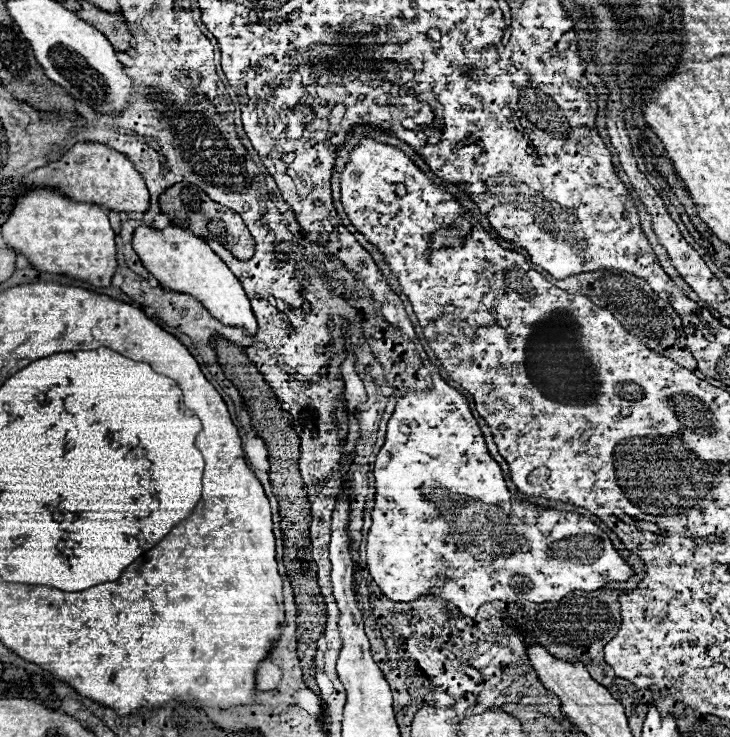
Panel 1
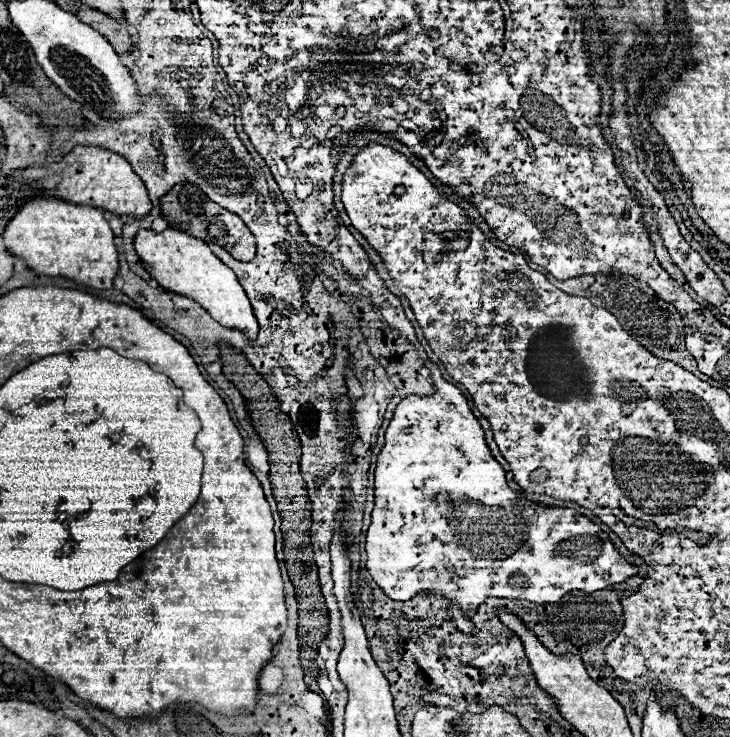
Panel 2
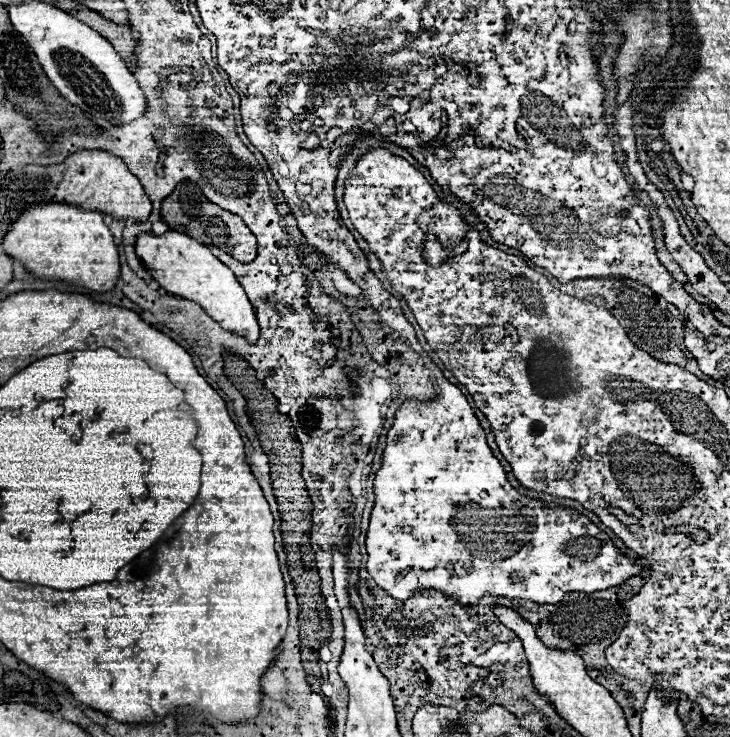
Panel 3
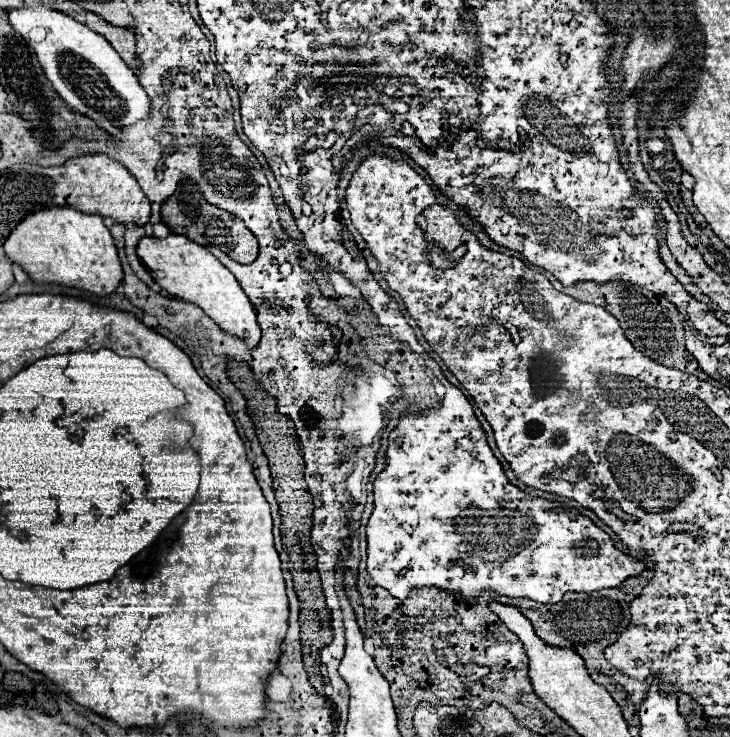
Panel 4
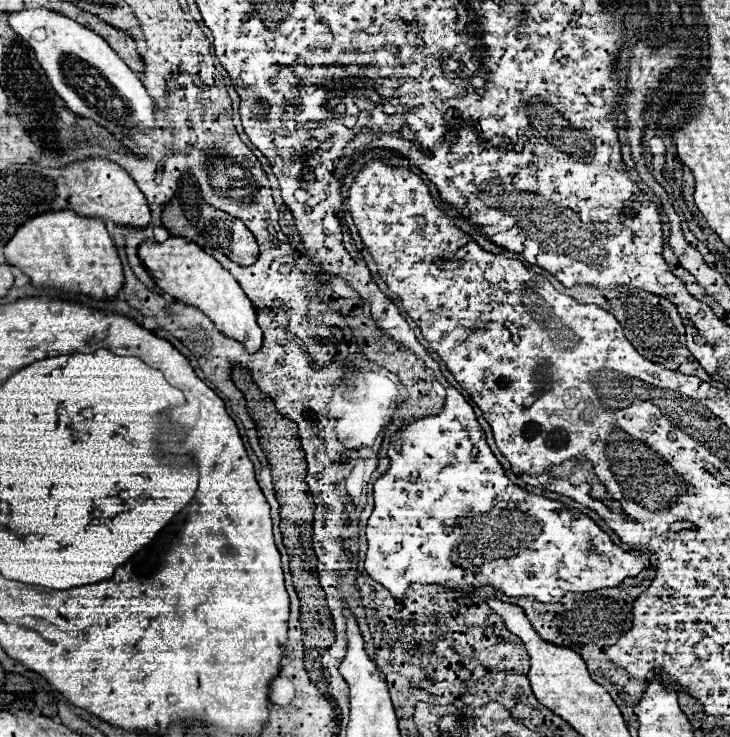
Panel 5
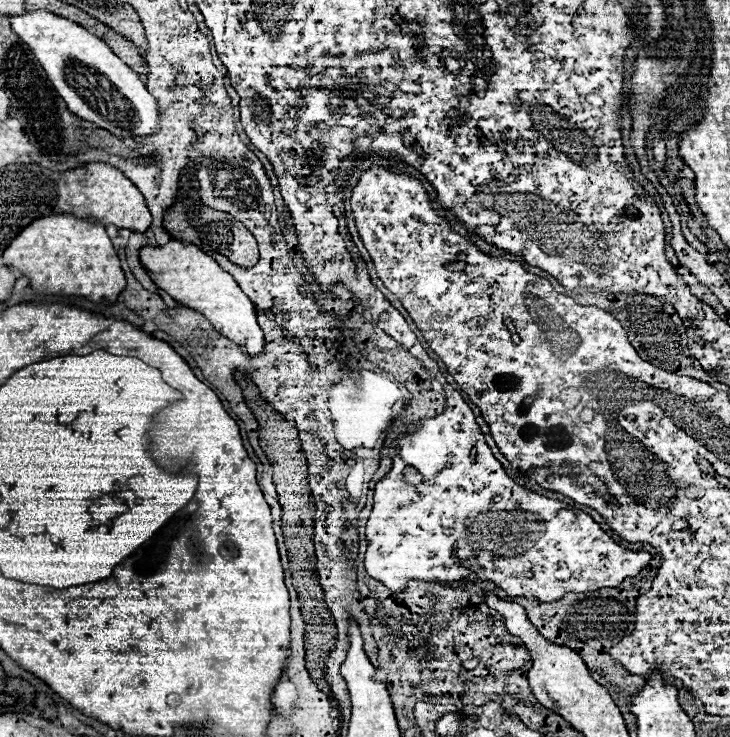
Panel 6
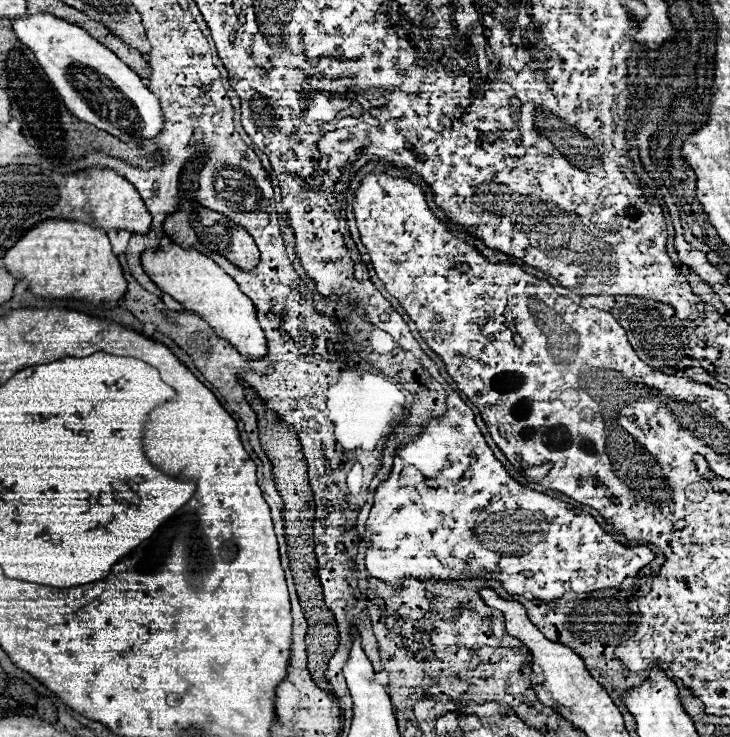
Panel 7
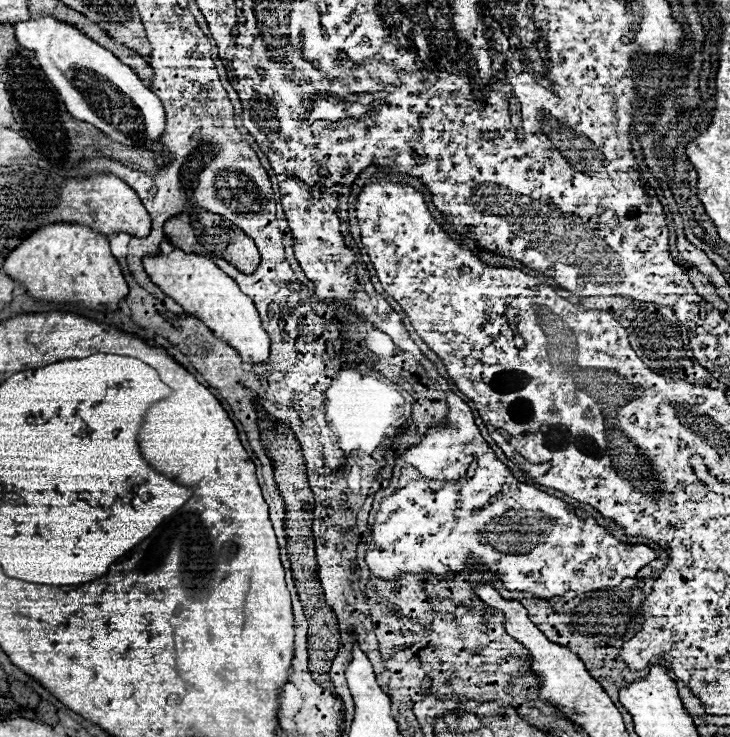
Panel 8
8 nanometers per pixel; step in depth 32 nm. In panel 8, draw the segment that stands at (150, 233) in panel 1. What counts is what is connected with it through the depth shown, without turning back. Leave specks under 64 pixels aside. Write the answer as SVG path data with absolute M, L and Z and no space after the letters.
M172 248L170 254L156 254L144 256L142 260L144 270L148 272L150 280L170 298L174 298L184 312L200 318L216 338L226 340L232 348L238 350L244 362L266 362L270 356L270 340L266 330L260 324L258 312L254 302L244 296L238 284L224 274L208 256L188 254L180 248Z

